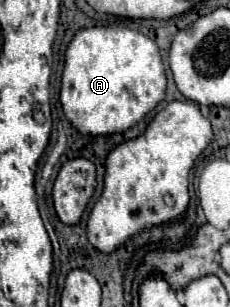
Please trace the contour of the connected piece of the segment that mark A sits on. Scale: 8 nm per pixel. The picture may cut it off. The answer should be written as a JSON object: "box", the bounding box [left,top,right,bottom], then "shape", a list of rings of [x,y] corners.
{"box":[61,27,167,135],"shape":[[[87,27],[79,29],[65,51],[65,69],[61,75],[61,105],[67,119],[83,135],[109,135],[121,133],[141,121],[157,103],[163,99],[167,87],[165,67],[159,55],[157,45],[131,29],[113,29],[113,27]]]}

